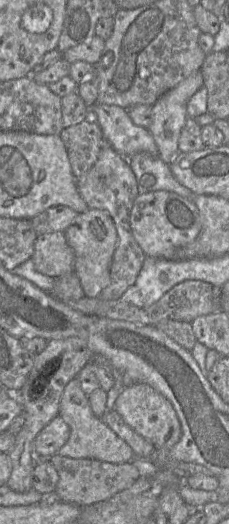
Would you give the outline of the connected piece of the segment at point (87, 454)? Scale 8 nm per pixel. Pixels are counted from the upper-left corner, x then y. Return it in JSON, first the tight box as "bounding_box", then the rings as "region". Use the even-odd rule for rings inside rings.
{"bounding_box":[58,378,135,464],"region":[[[78,378],[72,379],[64,388],[60,400],[59,415],[70,428],[70,437],[58,454],[70,458],[92,458],[114,464],[129,463],[135,458],[132,448],[94,415],[88,395],[81,387]]]}

